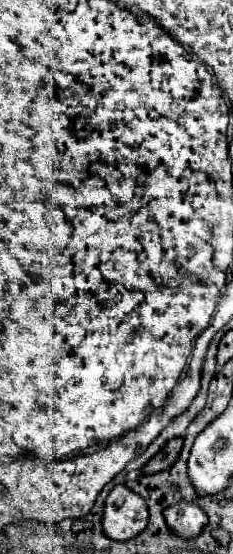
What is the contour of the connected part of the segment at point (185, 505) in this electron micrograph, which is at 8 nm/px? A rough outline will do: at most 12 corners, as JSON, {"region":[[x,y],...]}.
{"region":[[179,501],[163,511],[181,537],[195,537],[207,525],[197,501]]}

